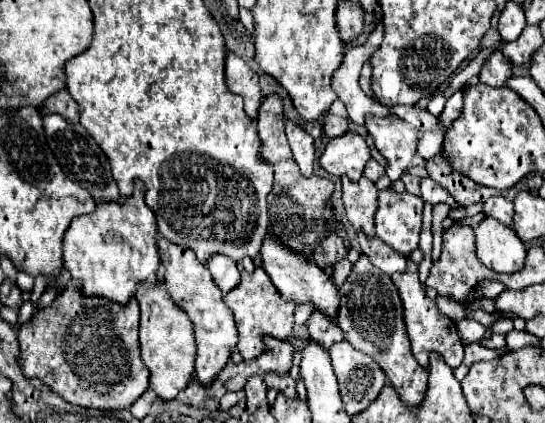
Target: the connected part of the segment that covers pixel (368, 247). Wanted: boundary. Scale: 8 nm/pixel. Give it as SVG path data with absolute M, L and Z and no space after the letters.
M362 231L358 233L358 239L360 239L362 253L368 255L370 261L386 275L406 269L406 257L398 255L398 251L394 251L392 247L386 247L386 243L382 243L382 239L376 239L376 237L370 239L370 237L362 235Z

